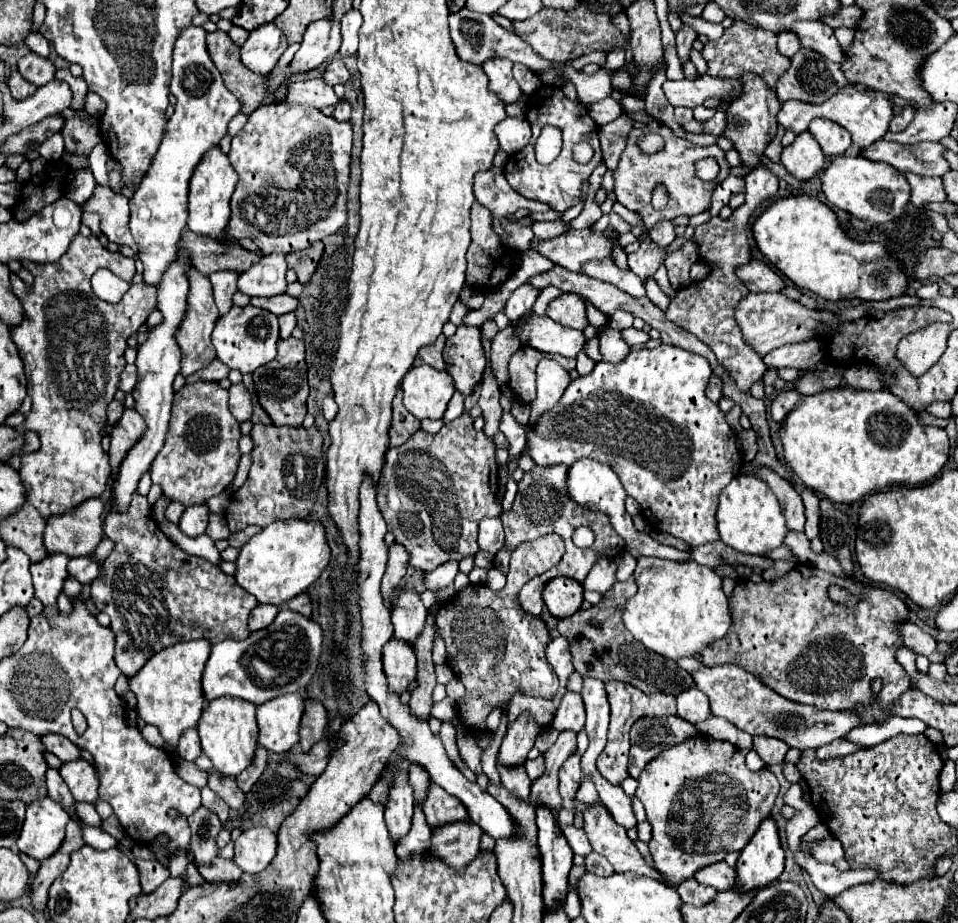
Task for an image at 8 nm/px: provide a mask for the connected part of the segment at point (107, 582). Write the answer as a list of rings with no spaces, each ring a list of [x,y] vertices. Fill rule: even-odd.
[[[133,493],[133,499],[131,499],[129,509],[123,511],[123,513],[111,509],[111,511],[107,513],[107,517],[105,517],[105,535],[107,535],[111,541],[115,541],[115,547],[113,547],[111,555],[105,559],[105,563],[101,565],[99,577],[91,583],[91,597],[93,597],[93,603],[97,605],[97,609],[103,611],[103,613],[107,613],[107,615],[111,617],[111,629],[113,629],[115,635],[117,635],[115,663],[117,663],[117,667],[119,667],[127,677],[133,677],[133,675],[143,667],[143,663],[149,661],[149,659],[151,659],[155,653],[159,653],[161,649],[171,647],[171,645],[181,643],[181,641],[191,641],[191,639],[201,639],[201,637],[205,637],[205,639],[209,639],[211,643],[219,643],[219,641],[223,641],[225,637],[227,637],[227,639],[245,639],[245,637],[249,637],[247,617],[249,617],[251,609],[257,607],[257,599],[253,599],[253,595],[249,595],[243,587],[237,587],[235,577],[223,573],[217,565],[211,565],[209,561],[205,561],[205,559],[201,559],[201,557],[195,557],[195,555],[185,553],[177,543],[173,543],[173,541],[157,527],[157,523],[153,521],[153,517],[151,517],[151,507],[149,507],[145,495]]]

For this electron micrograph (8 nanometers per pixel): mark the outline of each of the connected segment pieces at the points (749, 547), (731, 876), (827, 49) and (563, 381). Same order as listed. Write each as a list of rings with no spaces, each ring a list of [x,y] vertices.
[[[737,475],[721,491],[717,507],[717,529],[725,545],[733,547],[735,551],[751,555],[765,555],[781,547],[785,535],[789,533],[789,529],[785,529],[785,515],[781,511],[777,497],[759,477],[749,477],[749,475]]]
[[[721,861],[721,863],[713,863],[713,865],[697,871],[695,879],[701,885],[715,887],[717,891],[727,891],[727,889],[733,889],[735,887],[737,871],[733,871],[733,867],[729,867],[725,861]]]
[[[801,21],[801,23],[795,23],[791,27],[791,31],[801,39],[801,45],[803,47],[821,53],[823,57],[831,59],[837,65],[845,63],[843,47],[835,39],[833,29],[829,25],[817,23],[817,21]]]
[[[545,357],[537,365],[537,399],[531,403],[531,421],[527,423],[527,427],[533,427],[539,415],[551,411],[553,405],[559,403],[567,385],[569,385],[569,373],[555,359]]]

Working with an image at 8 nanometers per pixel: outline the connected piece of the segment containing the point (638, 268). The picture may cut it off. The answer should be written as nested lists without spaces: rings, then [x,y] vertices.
[[[641,243],[641,249],[629,255],[629,267],[641,281],[645,281],[647,277],[655,275],[663,259],[665,259],[665,253],[661,247],[657,247],[655,243]]]

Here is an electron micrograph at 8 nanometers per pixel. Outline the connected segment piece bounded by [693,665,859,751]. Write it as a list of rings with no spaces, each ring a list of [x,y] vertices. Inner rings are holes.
[[[721,665],[721,667],[703,667],[693,673],[695,685],[709,697],[711,711],[717,717],[731,721],[737,729],[747,731],[749,735],[777,737],[789,747],[797,749],[817,749],[831,743],[833,739],[843,737],[849,729],[859,725],[859,715],[855,711],[821,711],[811,705],[793,703],[767,685],[763,685],[749,671],[739,665]]]

